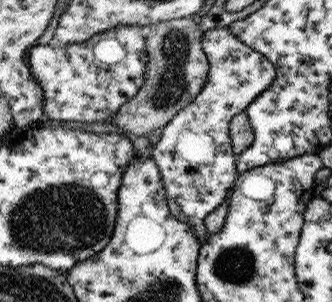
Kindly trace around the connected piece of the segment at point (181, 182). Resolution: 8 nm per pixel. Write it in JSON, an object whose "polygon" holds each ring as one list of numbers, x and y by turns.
{"polygon":[[214,28,205,33,208,62,213,62,213,74,208,74,209,86,205,94,181,110,162,128,161,138,154,144,150,158,161,169,167,196,174,198,189,218,200,241,206,243,209,230,205,218,226,198,239,176,229,125,236,114,243,113,265,92,277,78,276,67,260,51,241,42,237,35,225,28]]}

